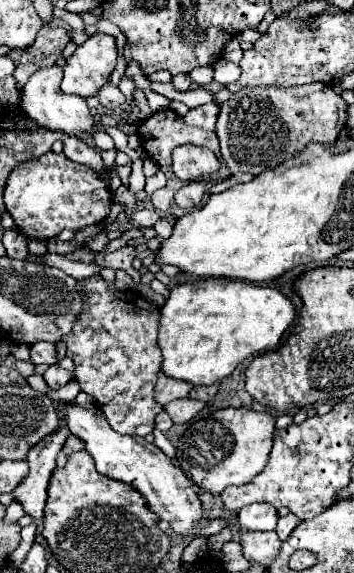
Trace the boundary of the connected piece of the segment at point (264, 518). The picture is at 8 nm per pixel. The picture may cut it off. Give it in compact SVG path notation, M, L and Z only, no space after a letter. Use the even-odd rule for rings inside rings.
M251 503L237 513L237 521L245 531L275 531L279 513L269 503Z

